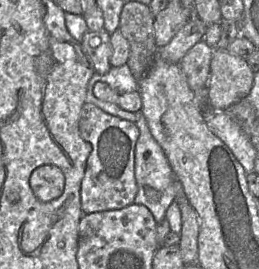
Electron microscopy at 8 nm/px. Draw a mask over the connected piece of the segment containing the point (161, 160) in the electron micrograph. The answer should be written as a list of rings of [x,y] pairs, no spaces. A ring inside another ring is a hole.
[[[139,111],[137,116],[138,120],[136,125],[138,126],[140,135],[135,150],[135,179],[138,186],[138,192],[134,203],[144,205],[152,213],[158,224],[166,219],[166,211],[171,203],[176,202],[177,190],[180,188],[180,183],[170,167],[163,149],[152,136],[144,115]],[[146,188],[151,188],[153,192],[157,193],[159,200],[156,202],[149,201],[145,194]]]

